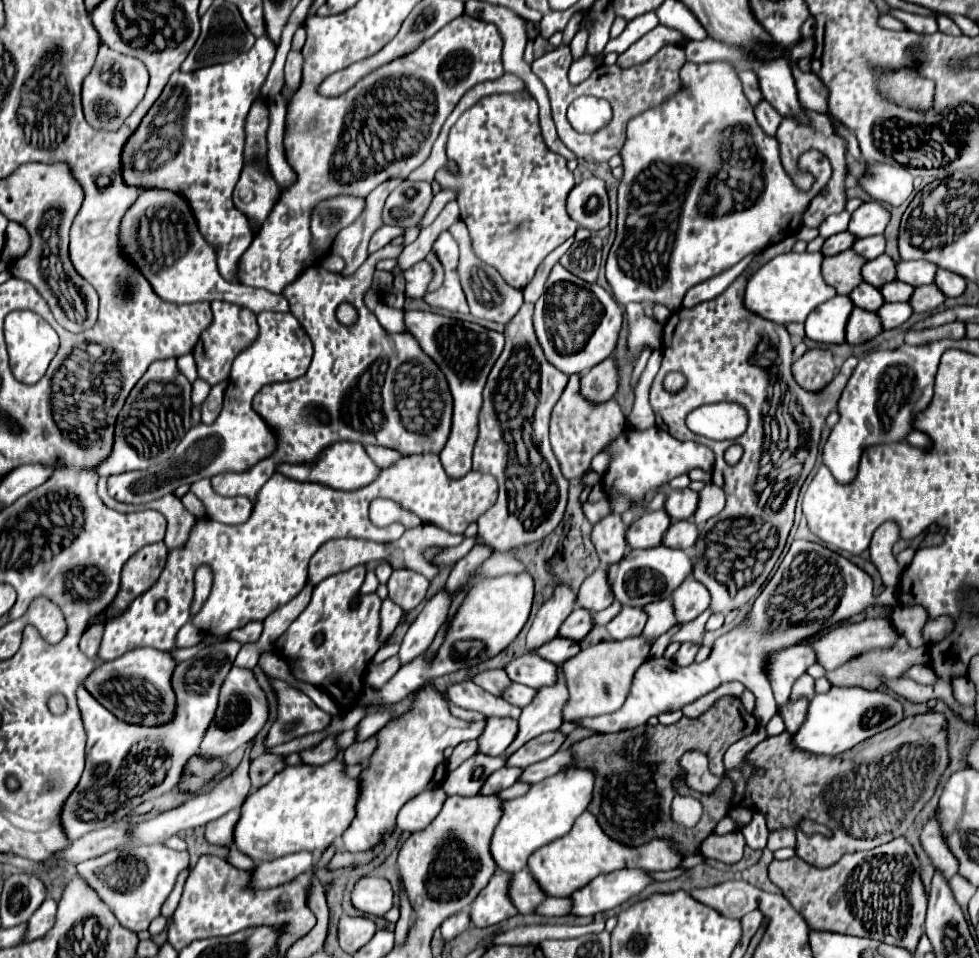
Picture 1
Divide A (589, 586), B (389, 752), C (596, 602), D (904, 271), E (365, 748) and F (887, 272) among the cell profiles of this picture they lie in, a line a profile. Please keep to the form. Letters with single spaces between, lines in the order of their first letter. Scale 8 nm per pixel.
A C
B
D
E
F

